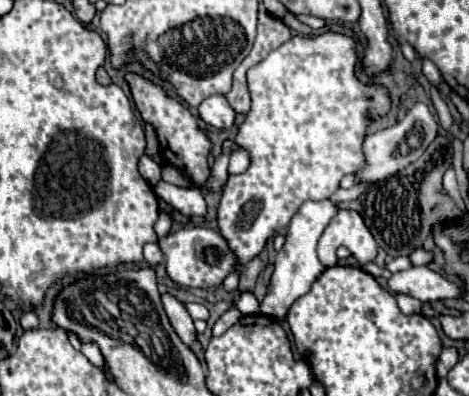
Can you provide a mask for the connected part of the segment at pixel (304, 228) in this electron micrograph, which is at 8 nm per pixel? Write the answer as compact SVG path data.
M323 199L323 201L307 201L301 205L301 209L295 213L295 217L291 219L289 231L287 231L287 241L283 245L283 249L277 253L275 257L275 271L271 275L271 283L269 283L269 293L261 303L261 311L269 311L269 317L273 319L285 319L293 301L301 295L305 295L313 281L323 273L323 265L317 259L317 241L323 233L323 229L329 225L329 221L337 215L339 207L331 201L331 199Z

